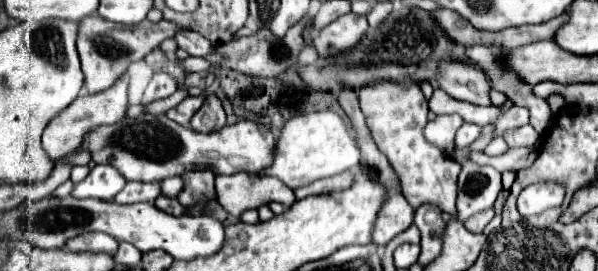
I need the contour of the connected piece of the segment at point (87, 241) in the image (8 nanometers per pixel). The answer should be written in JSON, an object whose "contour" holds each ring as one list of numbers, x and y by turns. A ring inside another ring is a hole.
{"contour":[[88,232,88,234,80,234,72,240,68,240,66,248,72,252,104,252,104,254,114,254,114,250,118,250,118,240,110,238,108,234,102,232]]}

